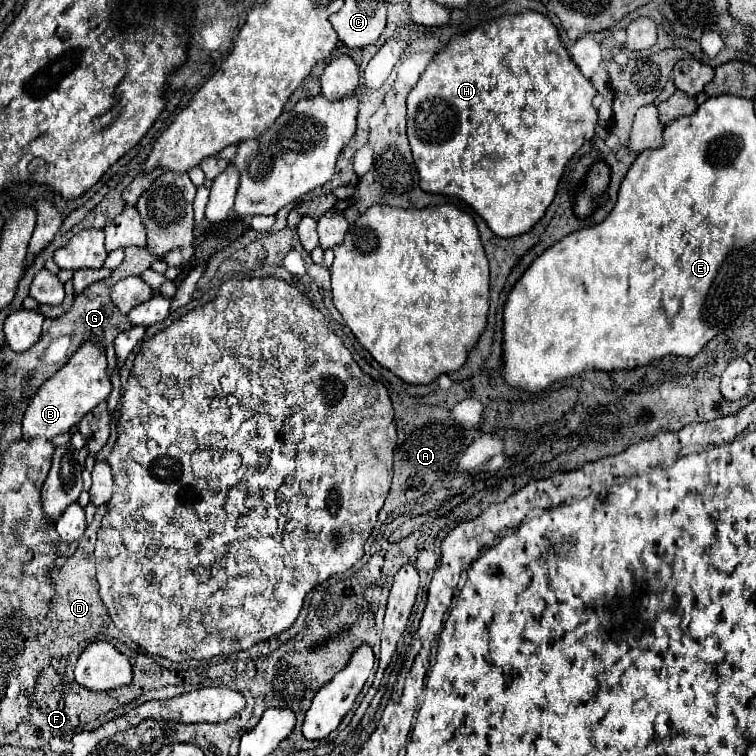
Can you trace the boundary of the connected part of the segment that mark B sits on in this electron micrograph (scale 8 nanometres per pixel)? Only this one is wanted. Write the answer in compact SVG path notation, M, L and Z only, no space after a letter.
M84 343L72 359L50 377L30 399L30 405L22 419L22 437L46 437L52 441L56 435L70 431L80 419L100 405L110 395L110 379L106 377L106 355L104 349L92 343Z

